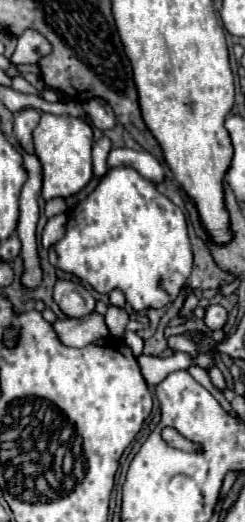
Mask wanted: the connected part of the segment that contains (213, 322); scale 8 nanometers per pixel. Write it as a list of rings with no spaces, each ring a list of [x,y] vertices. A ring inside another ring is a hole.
[[[208,306],[204,322],[210,330],[222,330],[228,322],[228,310],[224,306]]]

